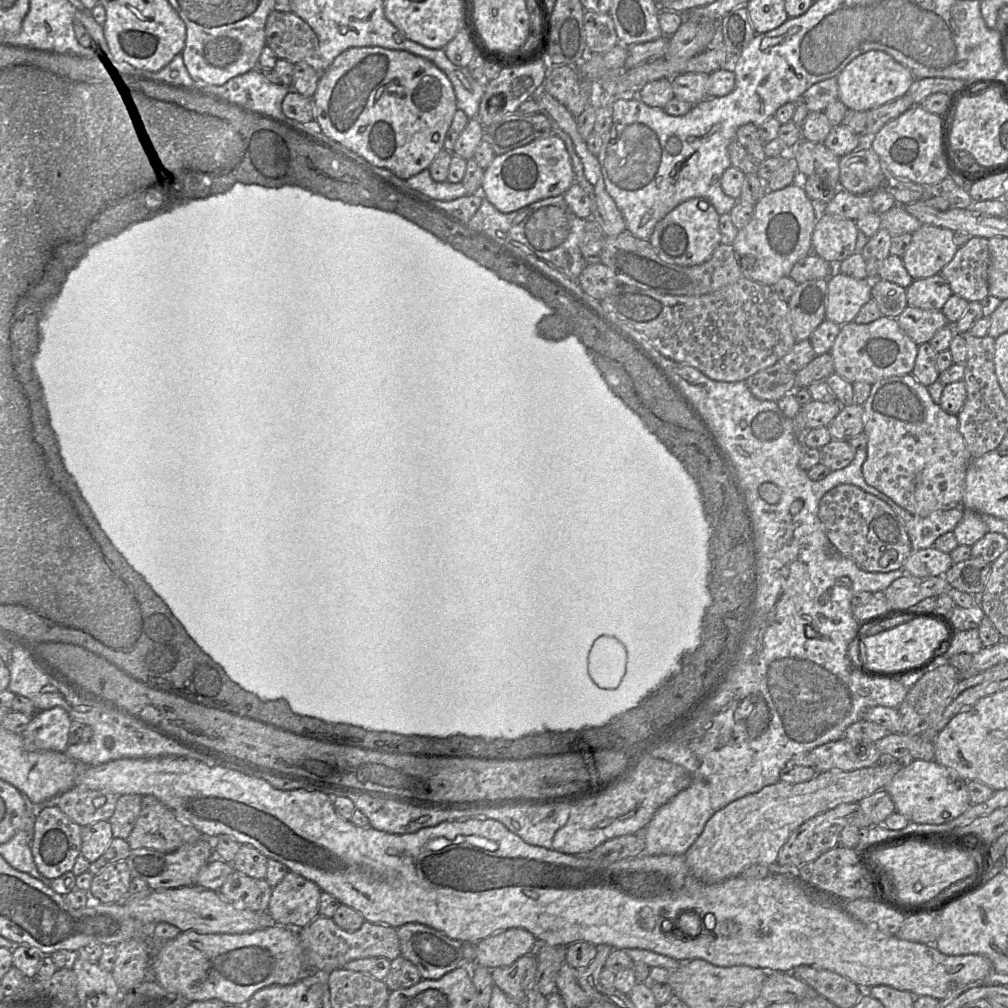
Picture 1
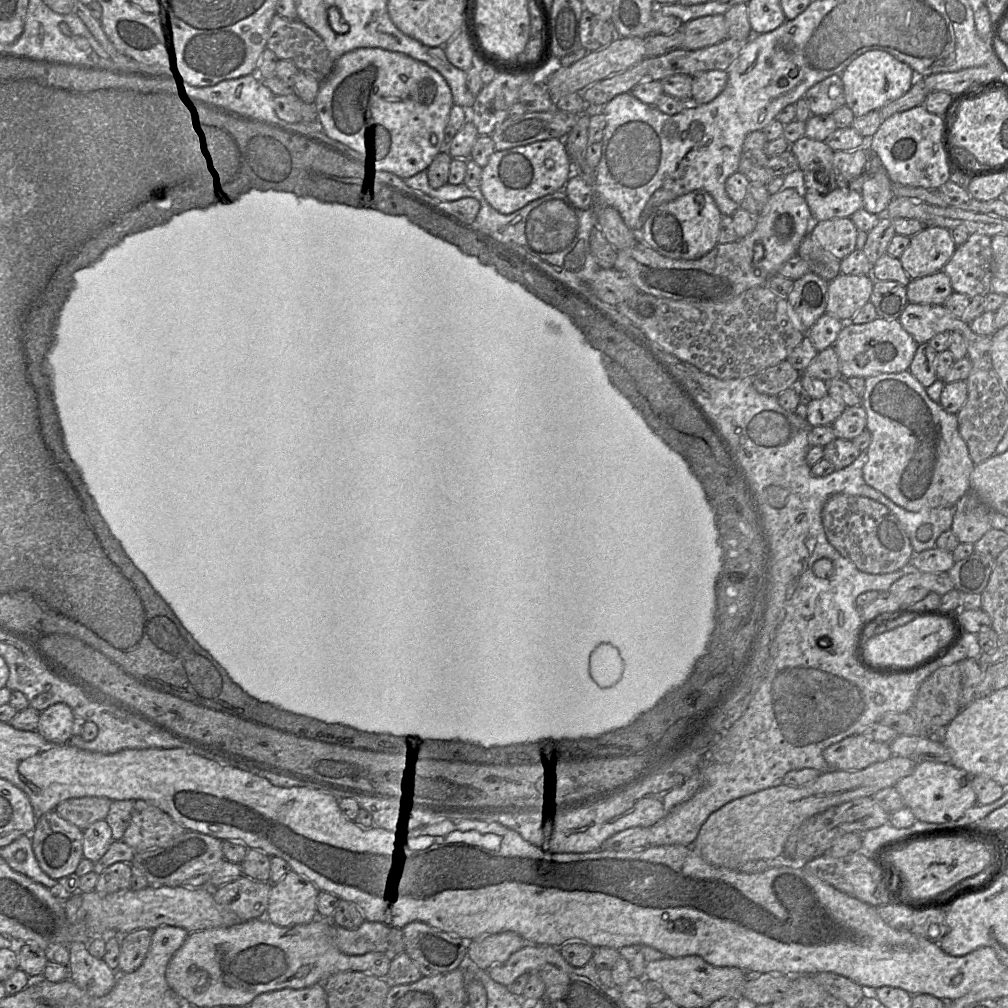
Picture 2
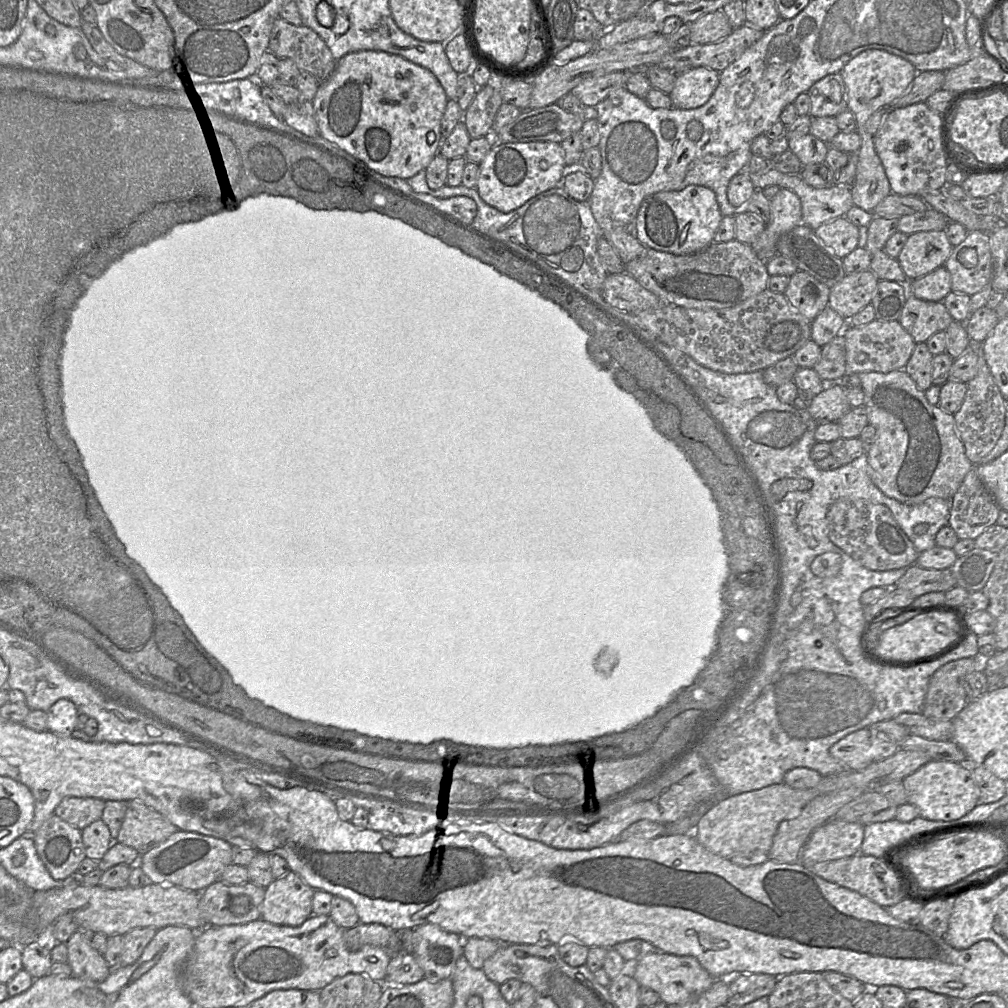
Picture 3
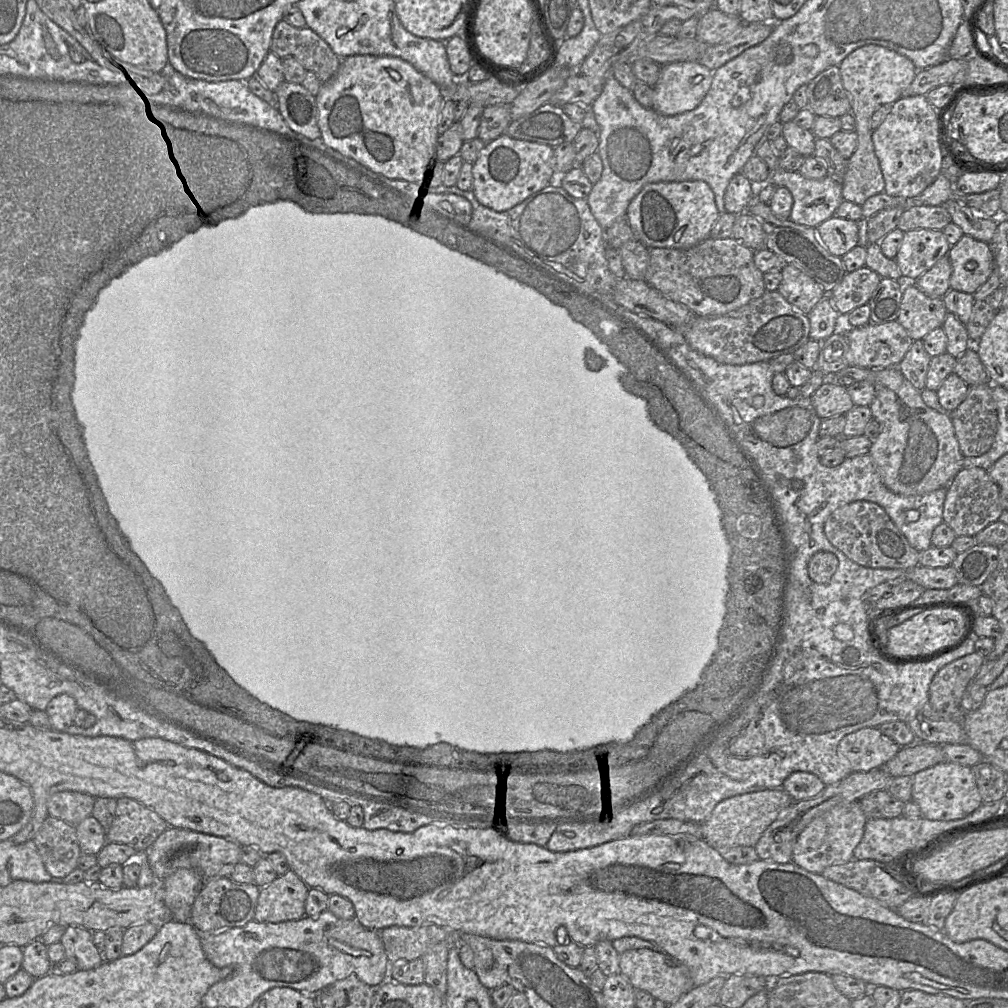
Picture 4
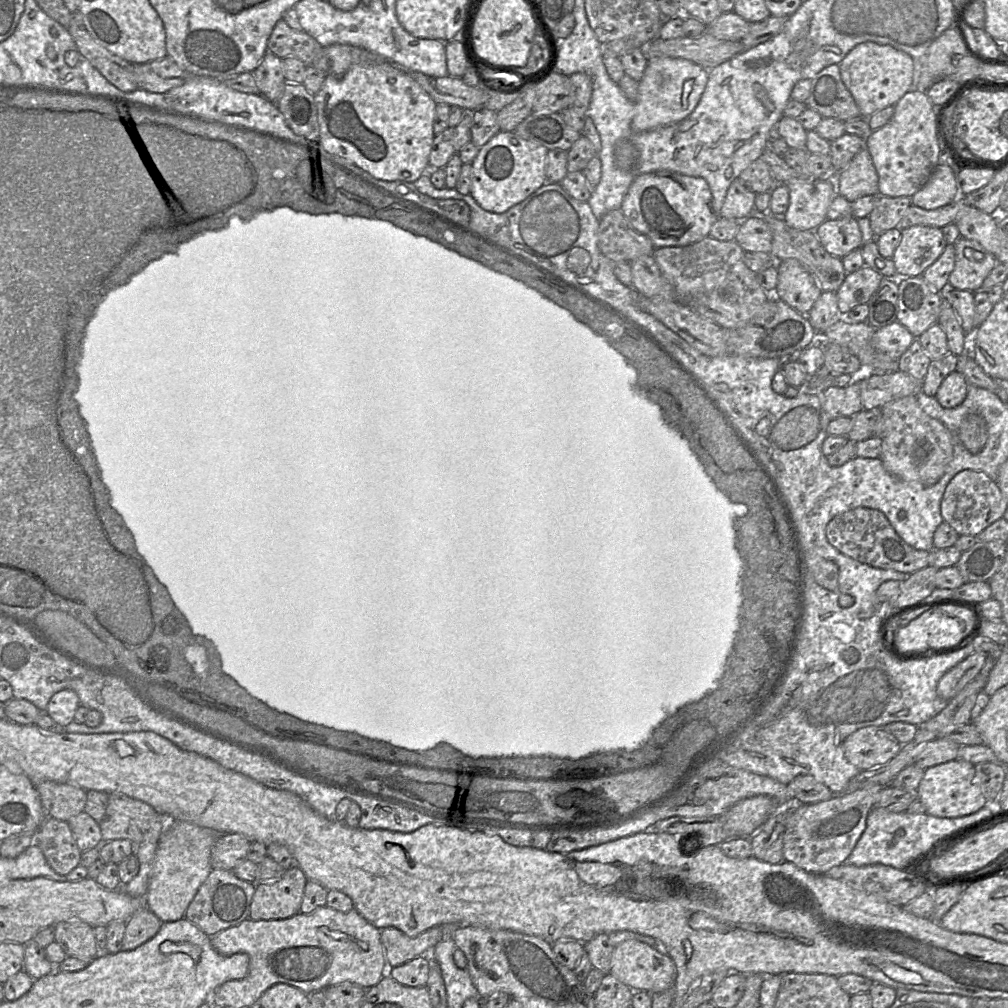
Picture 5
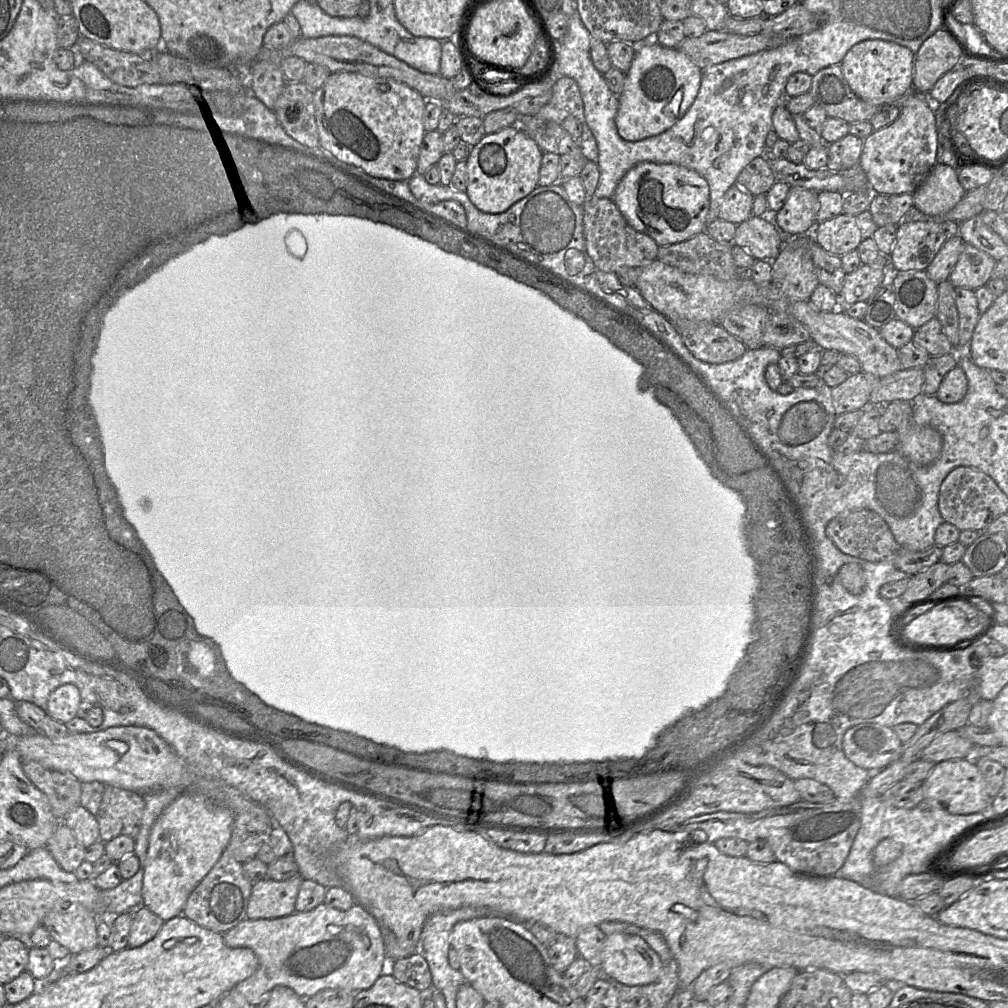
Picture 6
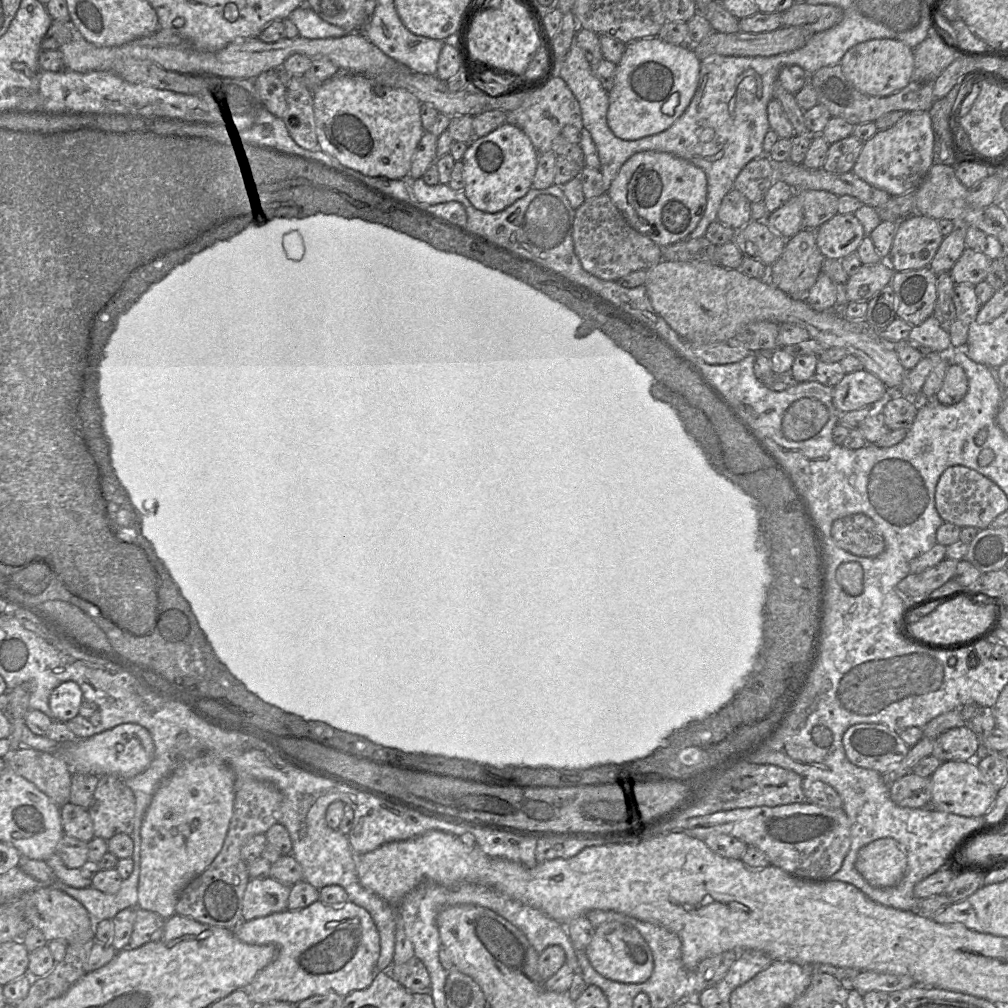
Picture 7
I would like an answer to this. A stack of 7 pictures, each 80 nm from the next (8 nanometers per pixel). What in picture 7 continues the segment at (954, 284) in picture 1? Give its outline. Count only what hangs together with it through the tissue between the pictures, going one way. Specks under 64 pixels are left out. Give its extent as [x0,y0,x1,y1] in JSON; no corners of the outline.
[950,248,991,285]

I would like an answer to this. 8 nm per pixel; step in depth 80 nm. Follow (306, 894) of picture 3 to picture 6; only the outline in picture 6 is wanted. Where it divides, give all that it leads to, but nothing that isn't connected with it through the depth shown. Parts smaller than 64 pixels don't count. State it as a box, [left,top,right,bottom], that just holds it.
[247,874,303,919]

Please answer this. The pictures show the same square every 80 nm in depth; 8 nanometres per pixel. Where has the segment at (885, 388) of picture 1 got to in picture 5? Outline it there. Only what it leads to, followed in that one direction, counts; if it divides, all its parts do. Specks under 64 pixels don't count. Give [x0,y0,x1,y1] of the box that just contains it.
[880,396,953,485]

